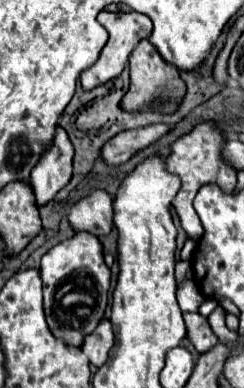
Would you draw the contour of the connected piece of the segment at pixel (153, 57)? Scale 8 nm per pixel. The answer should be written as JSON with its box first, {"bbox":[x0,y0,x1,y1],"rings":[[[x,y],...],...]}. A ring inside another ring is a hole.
{"bbox":[121,40,187,114],"rings":[[[141,40],[135,46],[135,50],[129,58],[129,72],[131,72],[131,86],[121,100],[123,110],[127,110],[131,114],[137,114],[143,110],[157,110],[161,114],[173,114],[181,106],[185,92],[187,92],[185,82],[181,80],[179,70],[173,68],[171,64],[167,64],[149,40]]]}

